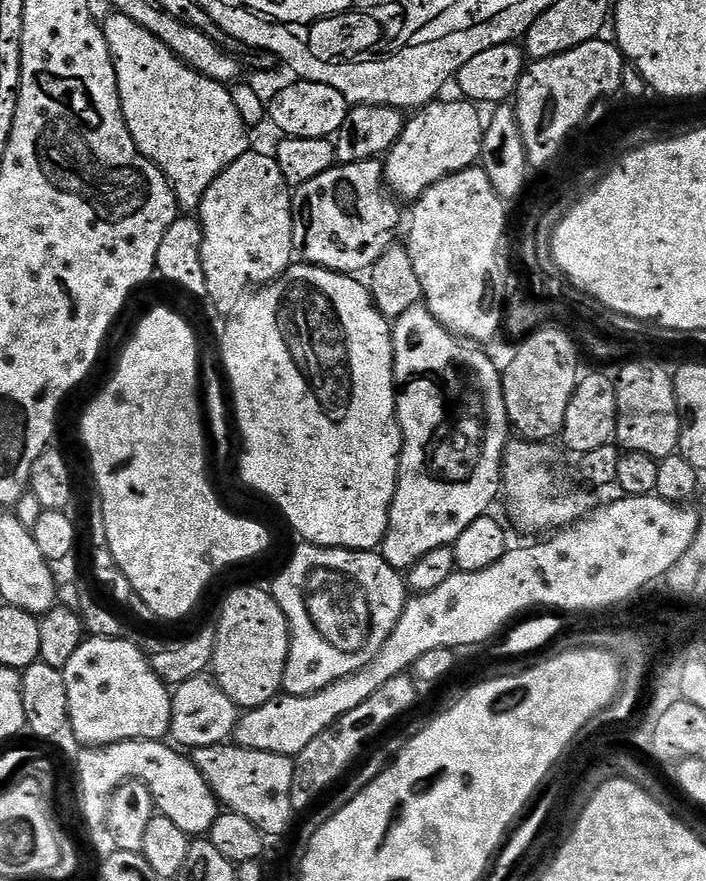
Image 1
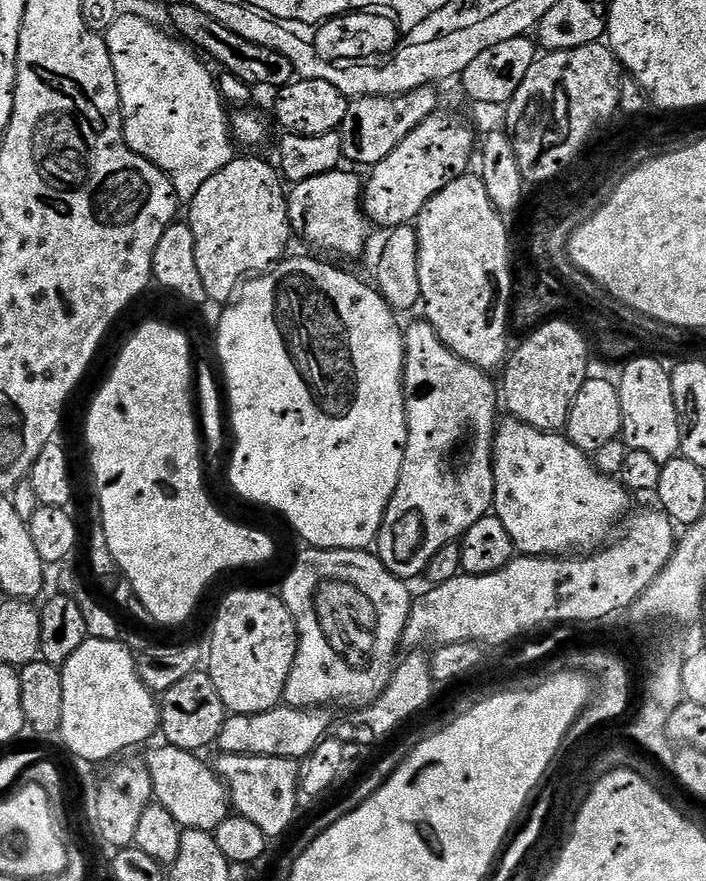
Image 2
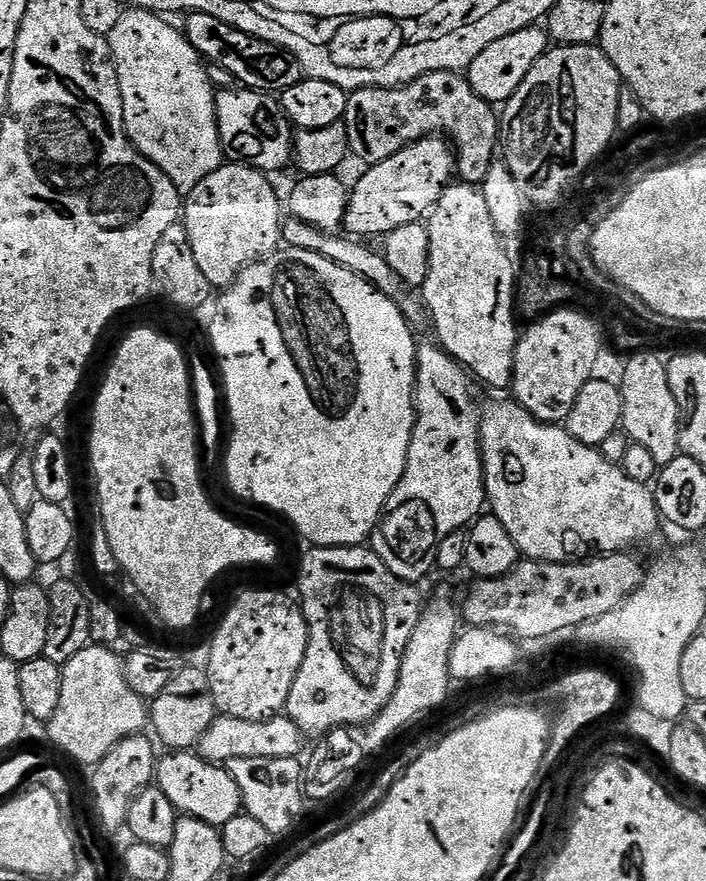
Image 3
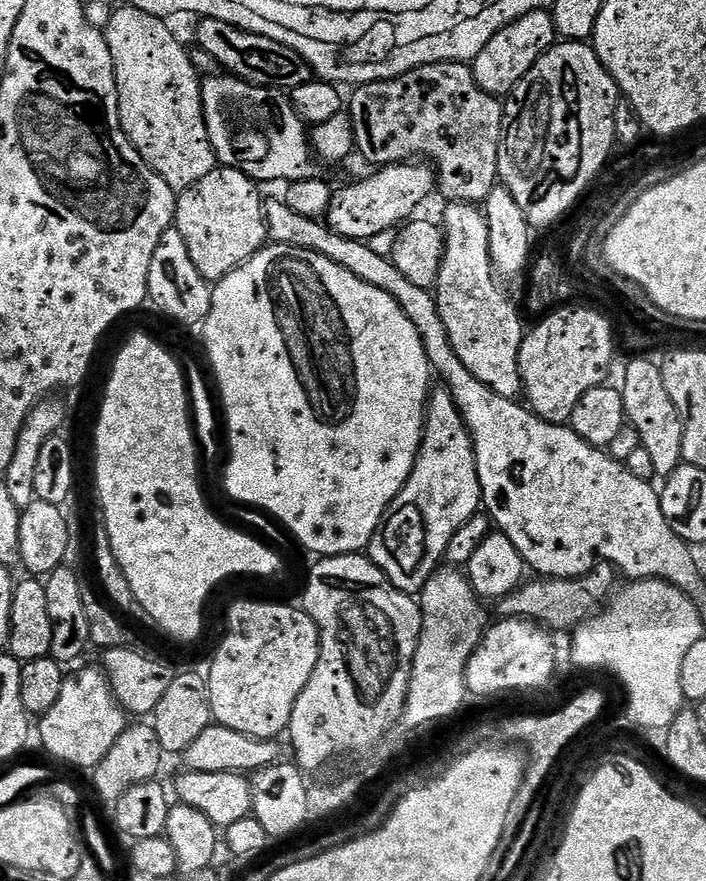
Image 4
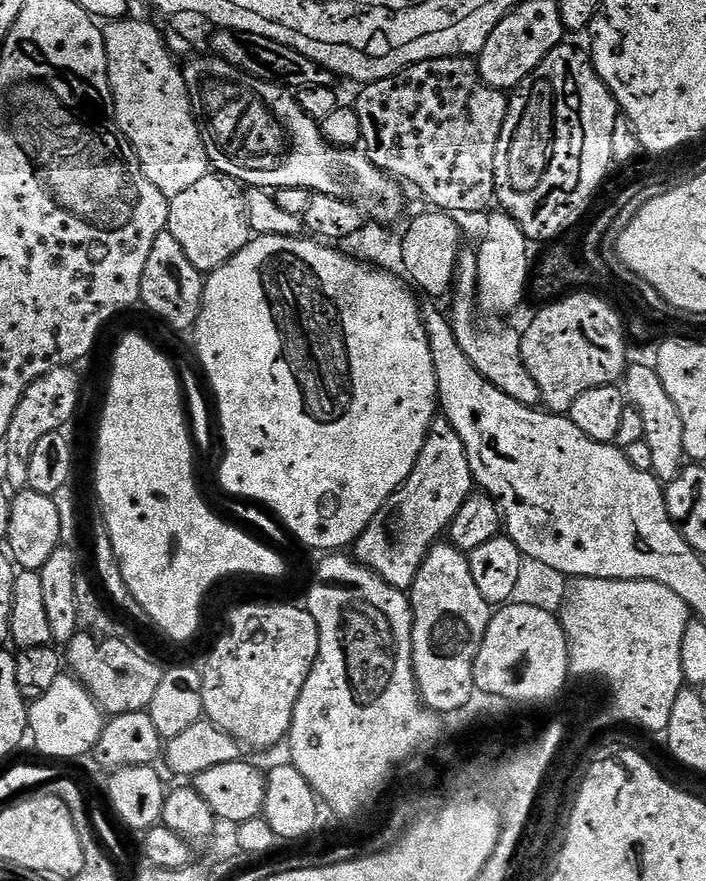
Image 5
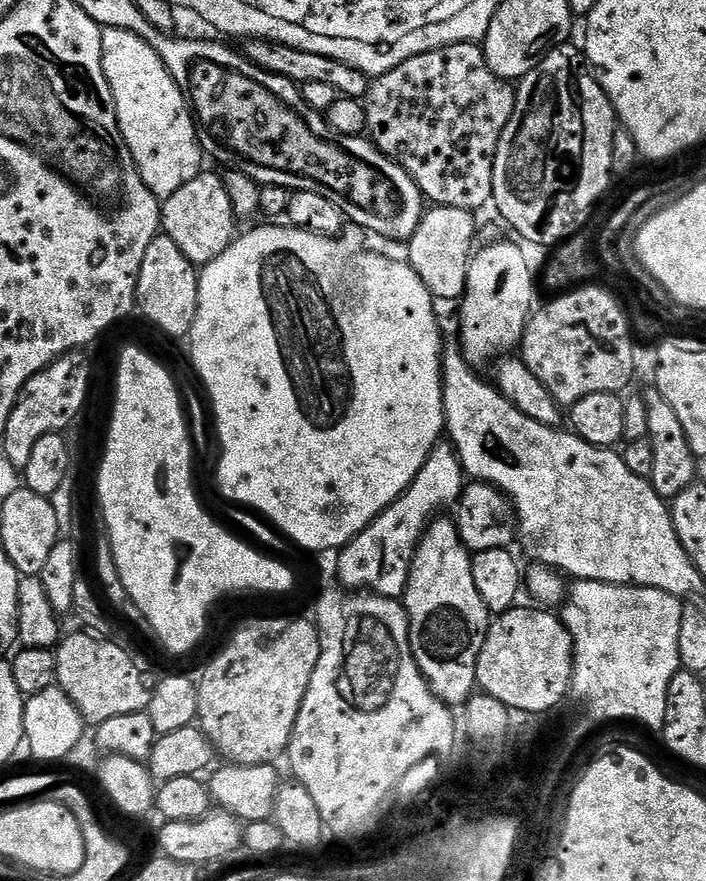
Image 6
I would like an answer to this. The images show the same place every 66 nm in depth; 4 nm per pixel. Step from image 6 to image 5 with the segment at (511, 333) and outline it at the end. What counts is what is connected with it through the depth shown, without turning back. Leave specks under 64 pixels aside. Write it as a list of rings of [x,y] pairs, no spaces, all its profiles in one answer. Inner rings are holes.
[[[496,210],[496,213],[493,214],[492,217],[488,220],[488,233],[484,236],[484,241],[481,242],[480,248],[478,247],[478,251],[476,252],[476,261],[478,262],[478,282],[476,283],[476,290],[478,293],[478,304],[481,309],[484,308],[489,312],[490,315],[496,316],[492,318],[504,318],[500,316],[504,316],[507,312],[512,312],[516,307],[519,306],[520,303],[524,300],[524,292],[526,296],[526,289],[530,284],[530,260],[528,264],[528,247],[530,247],[530,241],[527,236],[525,236],[524,232],[518,226],[518,222],[514,222],[514,218],[509,216],[507,212],[503,210]]]

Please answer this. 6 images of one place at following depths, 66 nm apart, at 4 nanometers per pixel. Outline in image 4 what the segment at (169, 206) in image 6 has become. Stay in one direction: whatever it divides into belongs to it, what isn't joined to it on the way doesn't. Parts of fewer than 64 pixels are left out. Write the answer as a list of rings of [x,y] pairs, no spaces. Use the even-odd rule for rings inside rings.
[[[217,166],[210,174],[206,174],[206,178],[177,195],[174,226],[182,234],[182,242],[186,242],[186,250],[190,250],[190,258],[194,266],[198,266],[198,274],[202,274],[204,280],[221,280],[226,273],[246,262],[258,249],[269,243],[268,218],[264,214],[265,197],[260,196],[256,188],[259,188],[257,181],[251,180],[244,172]]]

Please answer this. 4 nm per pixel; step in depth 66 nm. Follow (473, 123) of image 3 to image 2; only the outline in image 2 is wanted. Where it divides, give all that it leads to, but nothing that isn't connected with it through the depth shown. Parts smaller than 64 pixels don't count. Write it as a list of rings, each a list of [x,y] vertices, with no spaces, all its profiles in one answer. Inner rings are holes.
[[[435,87],[418,88],[415,92],[406,92],[403,96],[357,96],[351,101],[346,110],[344,123],[338,131],[342,138],[344,160],[352,164],[371,166],[382,162],[426,118],[437,111]]]

